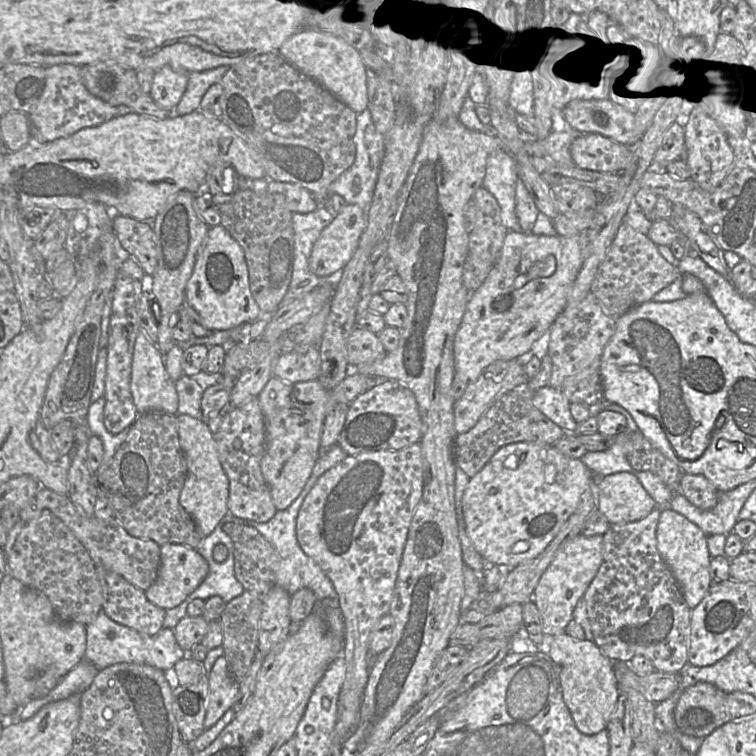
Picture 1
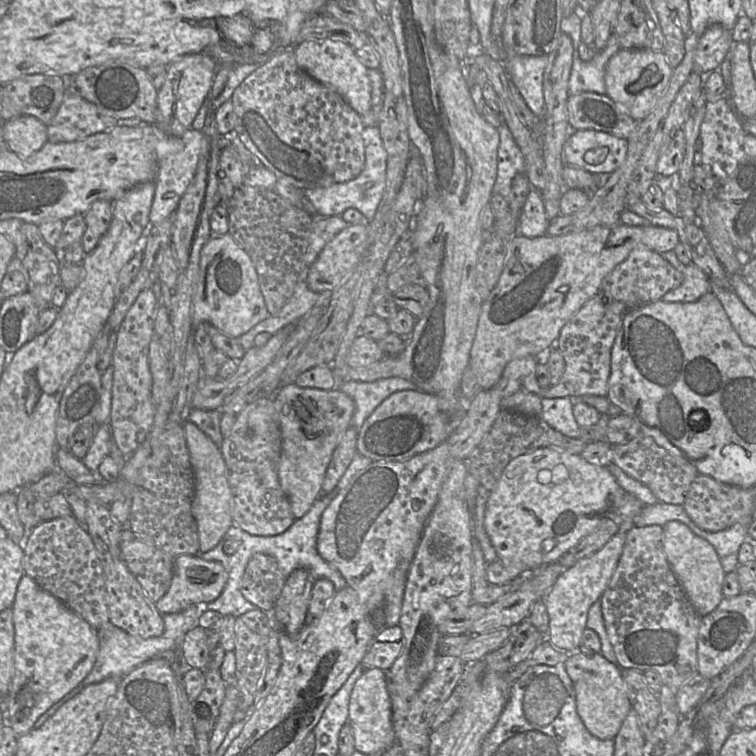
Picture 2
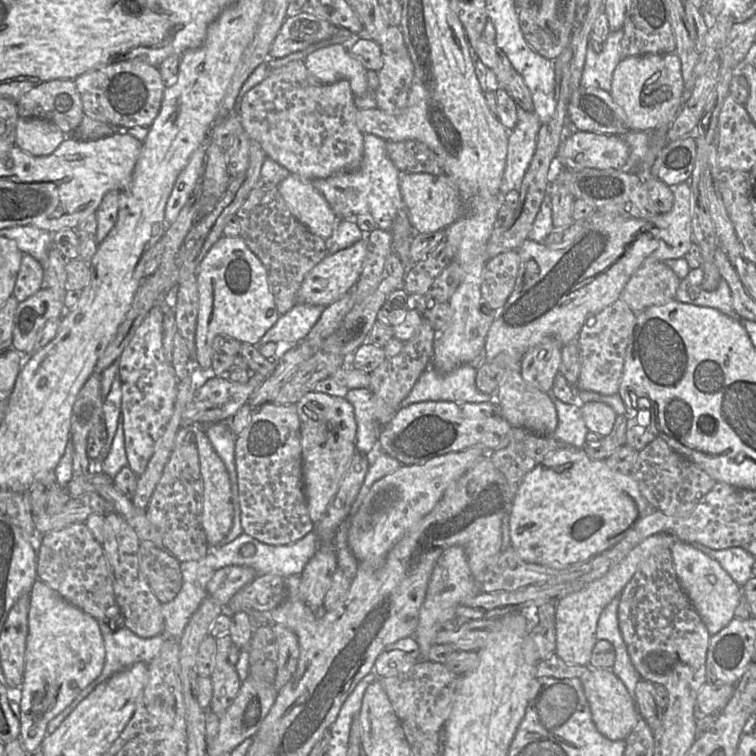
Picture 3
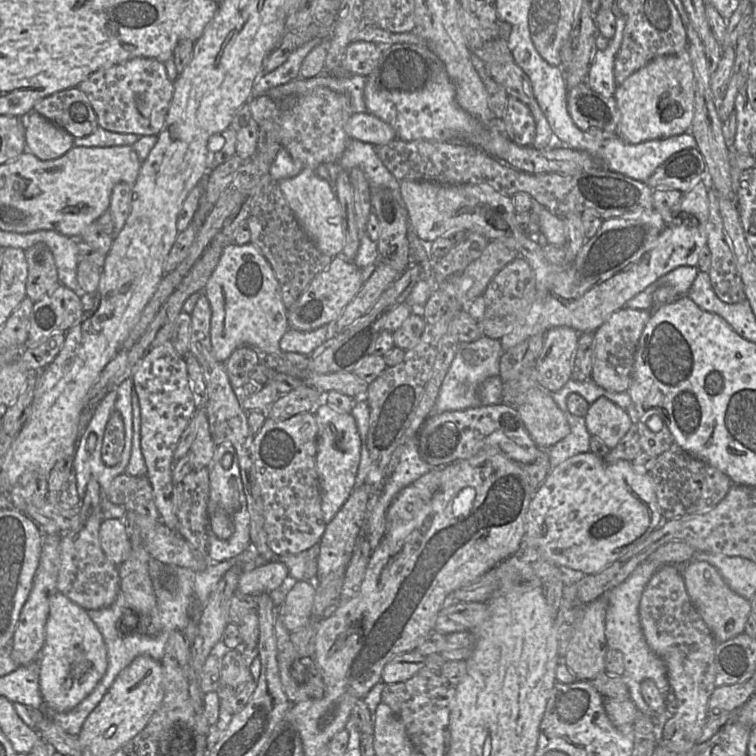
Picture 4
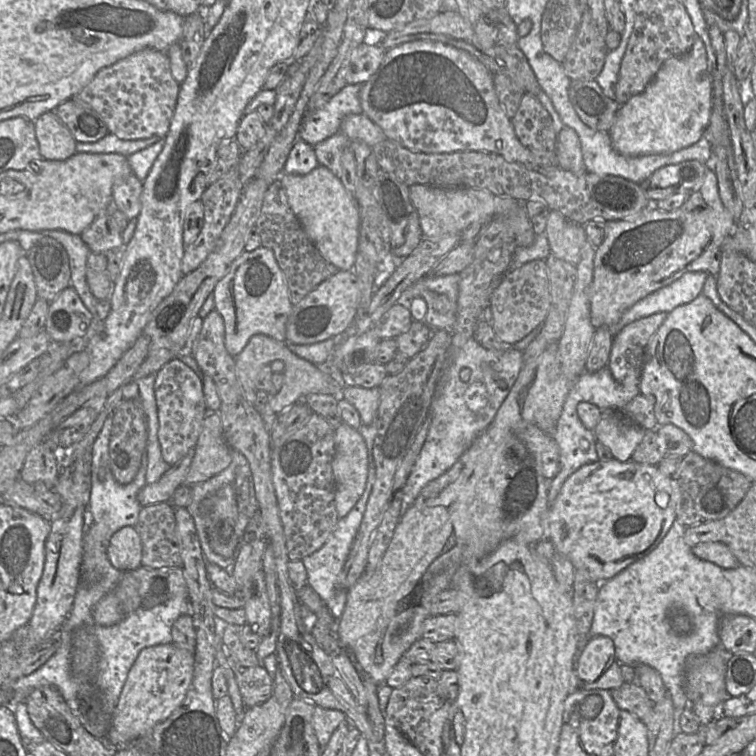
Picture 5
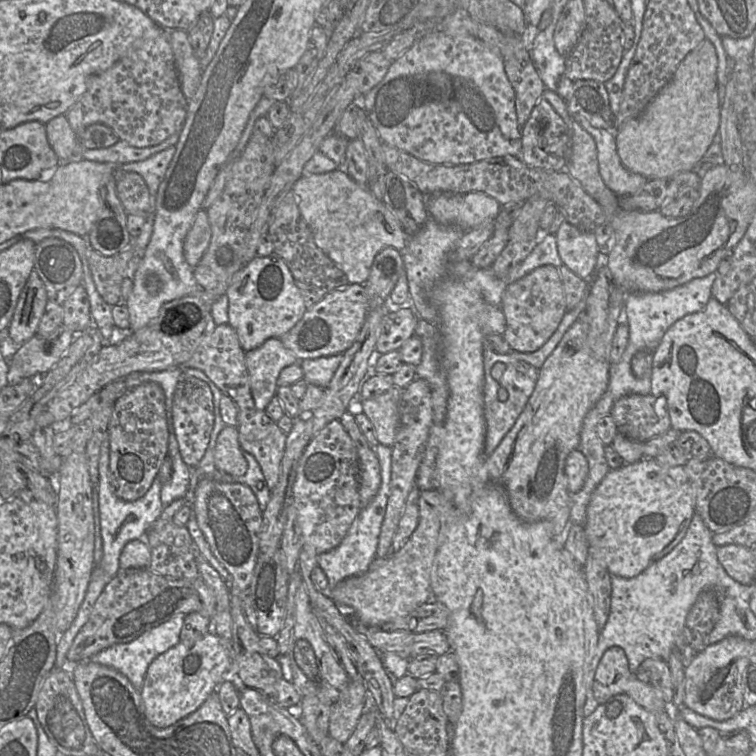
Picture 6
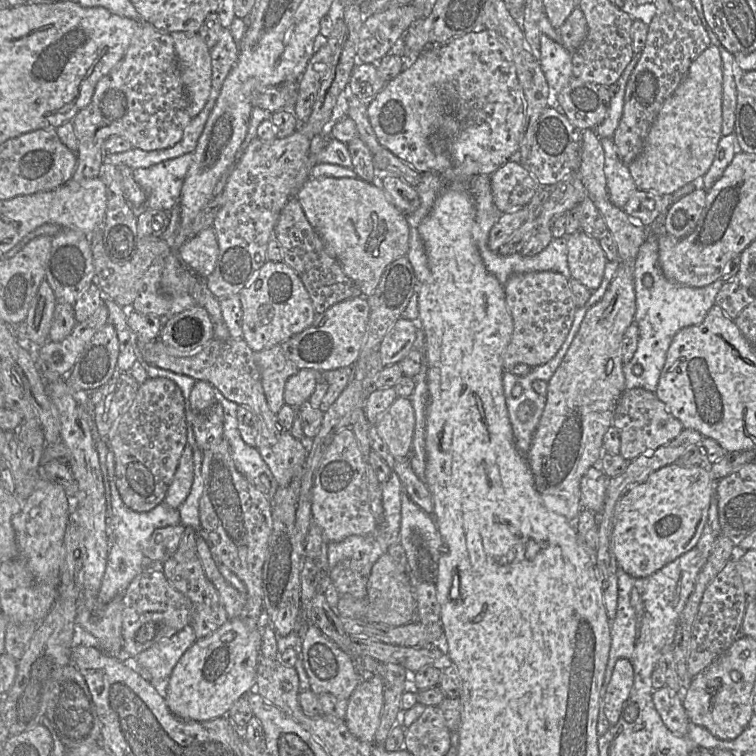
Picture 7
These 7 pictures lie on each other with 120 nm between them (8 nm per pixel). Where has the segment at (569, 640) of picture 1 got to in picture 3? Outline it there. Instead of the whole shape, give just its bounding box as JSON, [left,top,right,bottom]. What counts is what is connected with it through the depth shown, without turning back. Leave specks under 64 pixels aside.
[580,667,638,741]

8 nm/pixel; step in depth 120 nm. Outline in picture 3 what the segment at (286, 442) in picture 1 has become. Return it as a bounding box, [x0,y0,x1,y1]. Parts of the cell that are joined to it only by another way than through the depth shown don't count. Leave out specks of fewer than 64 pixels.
[296,391,357,524]

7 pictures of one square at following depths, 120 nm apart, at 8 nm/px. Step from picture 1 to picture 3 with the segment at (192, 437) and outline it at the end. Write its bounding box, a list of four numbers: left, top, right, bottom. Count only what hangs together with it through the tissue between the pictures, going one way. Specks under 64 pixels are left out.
[193,427,234,549]

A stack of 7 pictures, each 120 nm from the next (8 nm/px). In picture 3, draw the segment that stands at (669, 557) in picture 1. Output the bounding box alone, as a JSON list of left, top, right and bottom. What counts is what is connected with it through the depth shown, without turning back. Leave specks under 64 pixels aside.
[670,540,743,634]

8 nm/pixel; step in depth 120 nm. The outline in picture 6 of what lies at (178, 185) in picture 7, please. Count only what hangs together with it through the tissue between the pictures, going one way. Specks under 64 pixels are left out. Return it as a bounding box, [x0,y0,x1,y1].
[119,146,175,197]

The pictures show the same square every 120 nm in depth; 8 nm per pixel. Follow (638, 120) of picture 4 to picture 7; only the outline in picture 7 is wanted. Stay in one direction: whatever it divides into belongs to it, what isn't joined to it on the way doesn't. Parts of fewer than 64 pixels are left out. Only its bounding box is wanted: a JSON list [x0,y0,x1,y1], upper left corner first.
[627,44,722,194]

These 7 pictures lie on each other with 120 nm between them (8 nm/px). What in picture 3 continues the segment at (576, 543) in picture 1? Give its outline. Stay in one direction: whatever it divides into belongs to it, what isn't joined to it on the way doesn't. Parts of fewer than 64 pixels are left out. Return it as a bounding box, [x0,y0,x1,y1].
[555,533,677,666]

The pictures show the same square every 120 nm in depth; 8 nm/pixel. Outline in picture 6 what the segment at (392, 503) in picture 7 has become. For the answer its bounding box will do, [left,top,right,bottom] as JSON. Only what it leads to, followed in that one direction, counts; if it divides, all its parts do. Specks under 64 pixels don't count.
[317,443,392,591]

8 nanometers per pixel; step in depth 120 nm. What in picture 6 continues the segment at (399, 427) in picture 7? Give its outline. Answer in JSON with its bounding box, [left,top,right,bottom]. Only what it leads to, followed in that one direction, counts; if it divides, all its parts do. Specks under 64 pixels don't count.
[357,386,401,448]

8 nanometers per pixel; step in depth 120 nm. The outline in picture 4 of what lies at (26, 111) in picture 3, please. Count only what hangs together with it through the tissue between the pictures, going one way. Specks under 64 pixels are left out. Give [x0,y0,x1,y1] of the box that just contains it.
[32,86,99,138]

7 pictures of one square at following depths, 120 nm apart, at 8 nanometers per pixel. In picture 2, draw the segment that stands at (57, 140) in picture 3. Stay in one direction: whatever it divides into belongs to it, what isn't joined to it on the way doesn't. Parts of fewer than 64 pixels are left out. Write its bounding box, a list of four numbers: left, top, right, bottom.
[3,115,48,158]

